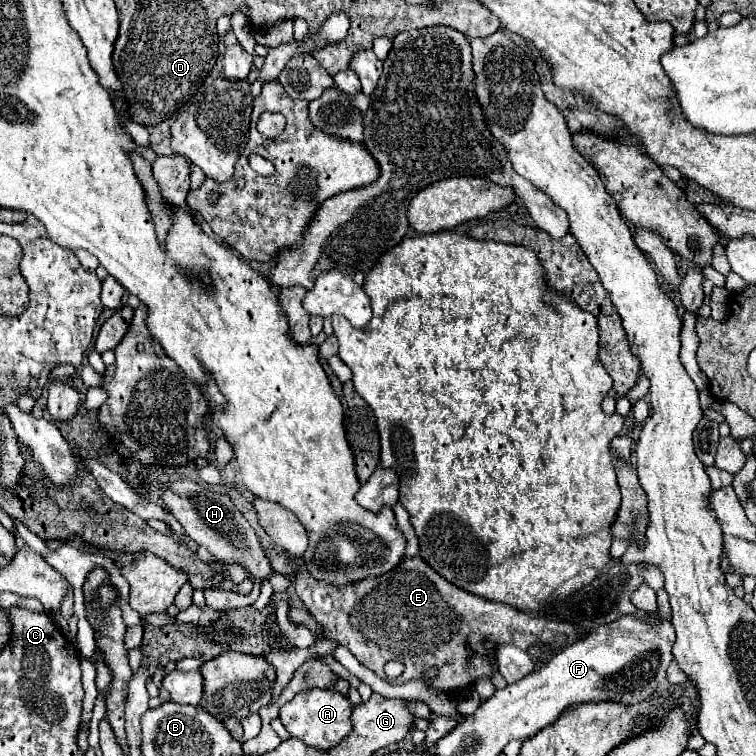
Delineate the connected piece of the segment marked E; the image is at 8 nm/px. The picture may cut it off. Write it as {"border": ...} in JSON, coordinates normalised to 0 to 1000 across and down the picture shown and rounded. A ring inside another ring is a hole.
{"border":[[[393,735],[390,746],[390,786],[401,794],[417,823],[425,825],[433,847],[459,854],[464,865],[501,897],[509,897],[509,876],[533,876],[536,889],[517,899],[517,905],[536,905],[554,897],[573,915],[604,918],[636,897],[652,897],[657,886],[655,862],[663,854],[679,852],[692,860],[721,854],[739,862],[745,854],[761,852],[771,844],[771,839],[753,823],[700,815],[676,802],[620,786],[594,772],[554,735],[536,735],[520,754],[451,778],[417,767],[409,759],[401,735]],[[567,886],[575,886],[578,892],[565,897],[562,889]]]}

